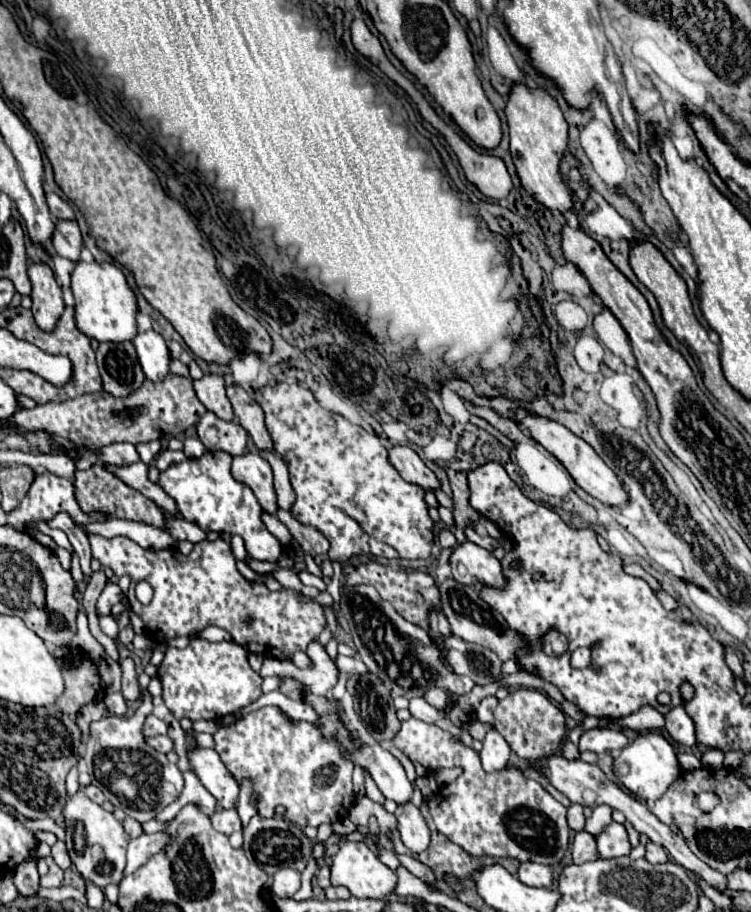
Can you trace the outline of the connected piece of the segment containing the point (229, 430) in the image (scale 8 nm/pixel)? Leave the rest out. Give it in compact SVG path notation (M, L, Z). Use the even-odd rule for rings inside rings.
M206 412L196 424L196 434L208 450L224 450L232 456L242 456L248 450L248 432L240 424L218 420Z

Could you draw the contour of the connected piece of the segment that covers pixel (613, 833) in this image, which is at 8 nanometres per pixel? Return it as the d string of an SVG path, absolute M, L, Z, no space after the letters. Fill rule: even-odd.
M612 822L610 828L606 828L606 832L602 832L602 836L596 838L598 840L598 852L602 858L620 858L620 856L628 856L632 852L632 844L628 838L628 832L622 824Z

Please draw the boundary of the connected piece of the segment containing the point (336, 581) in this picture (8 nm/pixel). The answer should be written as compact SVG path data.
M332 562L334 575L331 577L332 582L327 585L326 591L332 596L337 603L340 602L341 594L341 577L343 566L338 562Z

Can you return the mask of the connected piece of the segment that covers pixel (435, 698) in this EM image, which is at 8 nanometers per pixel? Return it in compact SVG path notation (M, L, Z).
M434 686L424 694L424 700L432 704L436 710L448 710L452 706L452 700L448 698L448 694L444 694L440 688L434 688Z

